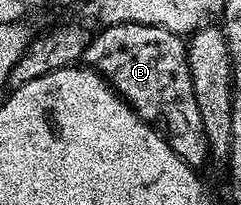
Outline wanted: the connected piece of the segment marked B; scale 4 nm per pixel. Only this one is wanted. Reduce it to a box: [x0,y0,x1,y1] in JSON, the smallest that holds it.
[85,24,208,170]

